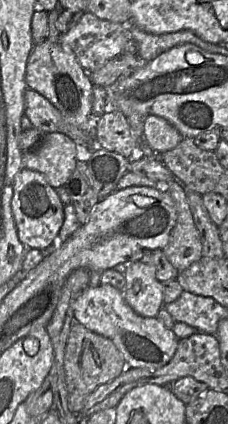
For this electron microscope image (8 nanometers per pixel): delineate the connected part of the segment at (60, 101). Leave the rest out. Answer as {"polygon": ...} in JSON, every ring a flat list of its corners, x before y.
{"polygon":[[43,40,34,45,26,67,28,89,34,90,49,100,63,116,77,124,84,124,91,114,94,85,76,56,65,50,59,42]]}

